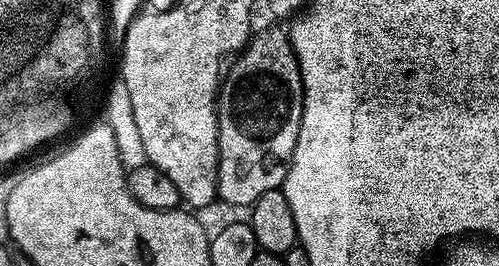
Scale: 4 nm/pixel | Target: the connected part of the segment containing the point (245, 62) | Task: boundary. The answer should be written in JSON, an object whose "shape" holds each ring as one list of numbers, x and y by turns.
{"shape":[[264,31,253,34,248,46,237,56,238,62,227,72,223,80,222,88,218,96,218,114,220,116,220,160,218,161,218,173,216,174,216,193,219,202,229,203,232,207,251,208,252,204,262,197,262,193,283,188,284,179,288,176,288,168,292,165,292,154,298,141,298,129,300,128,300,118,302,117,302,105,304,104,304,87,300,84,300,64,296,62,296,52,292,49,292,40,287,34,280,31]]}

